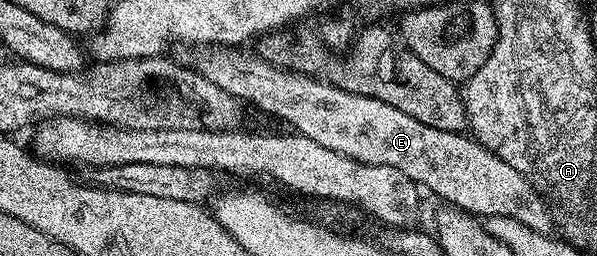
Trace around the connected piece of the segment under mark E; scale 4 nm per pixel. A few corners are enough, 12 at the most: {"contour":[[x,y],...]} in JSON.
{"contour":[[224,44],[184,63],[299,136],[477,218],[554,227],[472,135]]}

